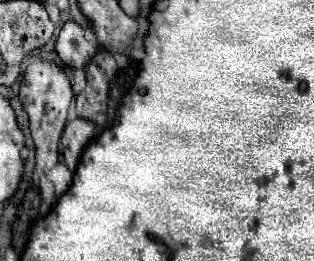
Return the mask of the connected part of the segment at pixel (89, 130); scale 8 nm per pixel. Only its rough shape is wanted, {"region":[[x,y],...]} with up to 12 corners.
{"region":[[82,118],[66,124],[64,160],[76,170],[84,148],[100,128]]}

